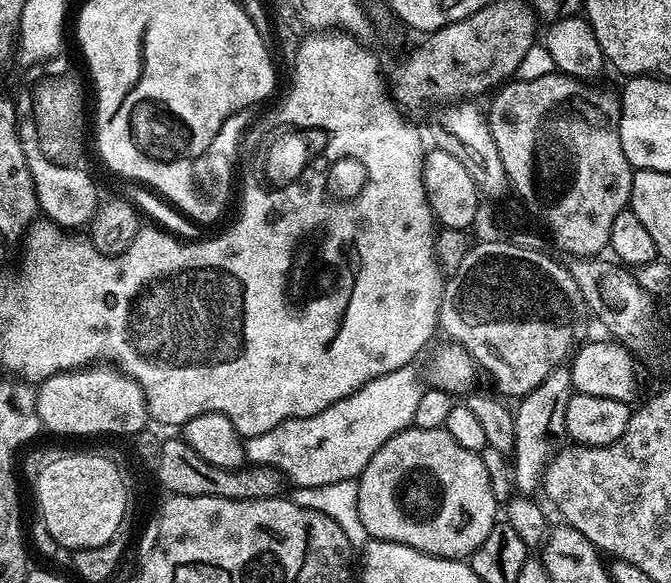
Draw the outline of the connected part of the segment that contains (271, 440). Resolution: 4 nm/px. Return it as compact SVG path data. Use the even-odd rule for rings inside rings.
M412 366L399 368L382 378L374 378L354 394L334 402L318 414L283 420L274 426L274 430L266 430L266 434L247 437L244 443L245 459L252 464L269 464L272 468L279 469L291 483L293 480L296 488L330 486L330 482L356 480L382 445L412 424L414 409L418 406L422 391L422 382L420 384L416 378L414 369Z

